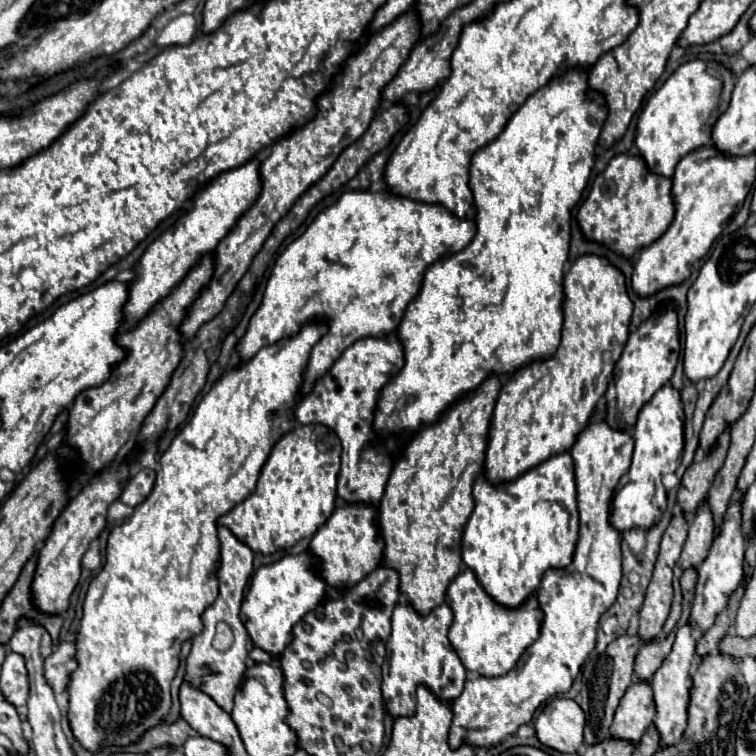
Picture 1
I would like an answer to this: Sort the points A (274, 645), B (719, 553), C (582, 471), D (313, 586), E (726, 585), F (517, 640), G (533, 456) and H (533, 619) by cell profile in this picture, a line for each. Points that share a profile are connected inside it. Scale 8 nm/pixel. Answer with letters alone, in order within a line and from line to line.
A D
B E
C
F H
G

